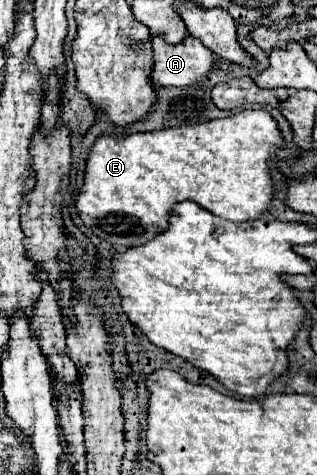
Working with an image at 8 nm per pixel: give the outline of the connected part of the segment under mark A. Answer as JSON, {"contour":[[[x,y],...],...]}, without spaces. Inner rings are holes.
{"contour":[[[154,34],[150,40],[154,52],[150,80],[156,86],[192,86],[210,72],[216,58],[194,36],[186,36],[178,44],[168,44],[160,34]]]}

